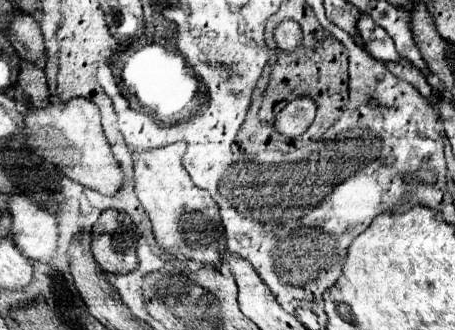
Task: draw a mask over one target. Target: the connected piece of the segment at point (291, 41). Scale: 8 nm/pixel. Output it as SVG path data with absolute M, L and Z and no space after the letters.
M281 21L275 31L273 37L277 41L277 47L283 51L291 51L295 47L299 47L301 41L301 27L295 21Z

